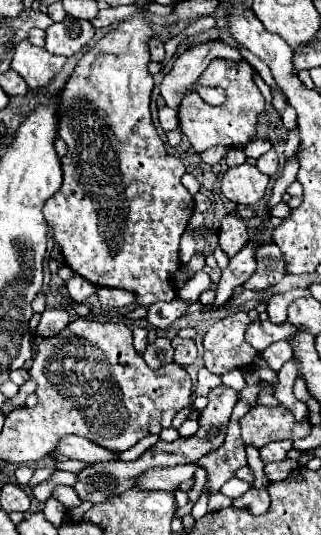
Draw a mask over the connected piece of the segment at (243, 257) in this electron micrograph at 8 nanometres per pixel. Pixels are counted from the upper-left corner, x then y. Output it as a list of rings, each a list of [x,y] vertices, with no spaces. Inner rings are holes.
[[[247,245],[241,253],[237,253],[235,257],[231,257],[231,263],[223,269],[223,275],[219,279],[219,289],[217,289],[217,299],[213,305],[207,305],[203,311],[209,311],[213,307],[223,305],[233,291],[243,285],[247,281],[247,277],[251,277],[251,273],[255,271],[255,249],[253,245]]]

